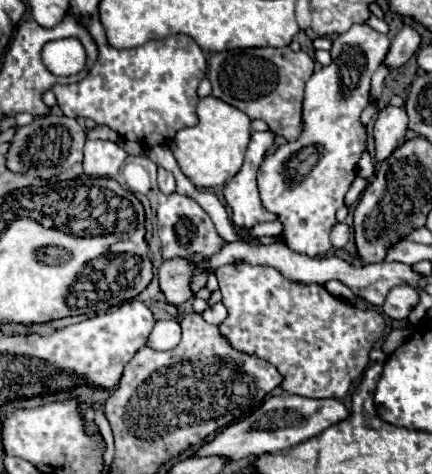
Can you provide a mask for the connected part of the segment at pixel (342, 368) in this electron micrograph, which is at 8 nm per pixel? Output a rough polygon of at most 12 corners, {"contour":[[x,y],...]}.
{"contour":[[216,268],[232,348],[344,398],[384,336],[322,284]]}

